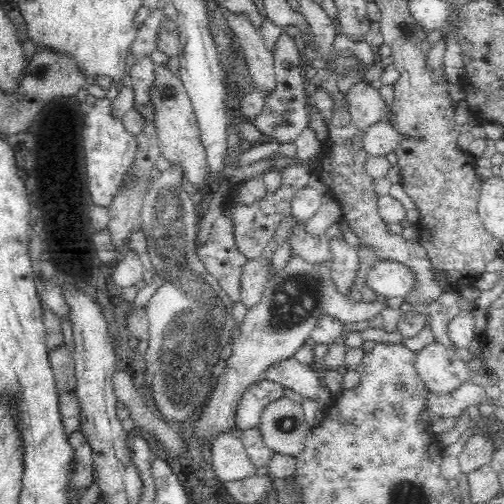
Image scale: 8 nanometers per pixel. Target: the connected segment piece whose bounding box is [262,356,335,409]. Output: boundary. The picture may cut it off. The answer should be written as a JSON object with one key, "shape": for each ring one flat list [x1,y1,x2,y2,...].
{"shape":[[294,356,266,368,262,378,283,384,303,398,320,402,324,409,328,408,330,401,335,400,314,369,301,364]]}

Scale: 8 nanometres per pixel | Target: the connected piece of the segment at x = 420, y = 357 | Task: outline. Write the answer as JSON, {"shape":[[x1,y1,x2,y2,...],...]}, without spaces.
{"shape":[[432,340,415,352,415,367,427,390,448,394,469,379,466,362,456,355,454,346]]}

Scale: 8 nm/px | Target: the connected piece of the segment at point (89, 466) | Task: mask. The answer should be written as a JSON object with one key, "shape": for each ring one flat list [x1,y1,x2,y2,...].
{"shape":[[79,428,69,434,68,440,70,446,73,446,74,449,71,484,82,494,92,484,92,474,95,472,92,449,84,433]]}

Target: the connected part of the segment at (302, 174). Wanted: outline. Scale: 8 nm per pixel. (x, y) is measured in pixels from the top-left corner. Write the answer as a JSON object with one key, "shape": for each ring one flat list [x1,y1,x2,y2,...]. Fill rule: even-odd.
{"shape":[[295,165,289,166,281,170,281,184,280,188,266,193,264,198,252,202,251,206,239,205,232,208,225,208,231,212,233,221,234,242,238,250,247,258,258,258,270,243,273,243,272,237,280,223,287,217,291,216,291,202,292,198,298,190,308,186,308,179,311,176,310,169,305,166]]}

